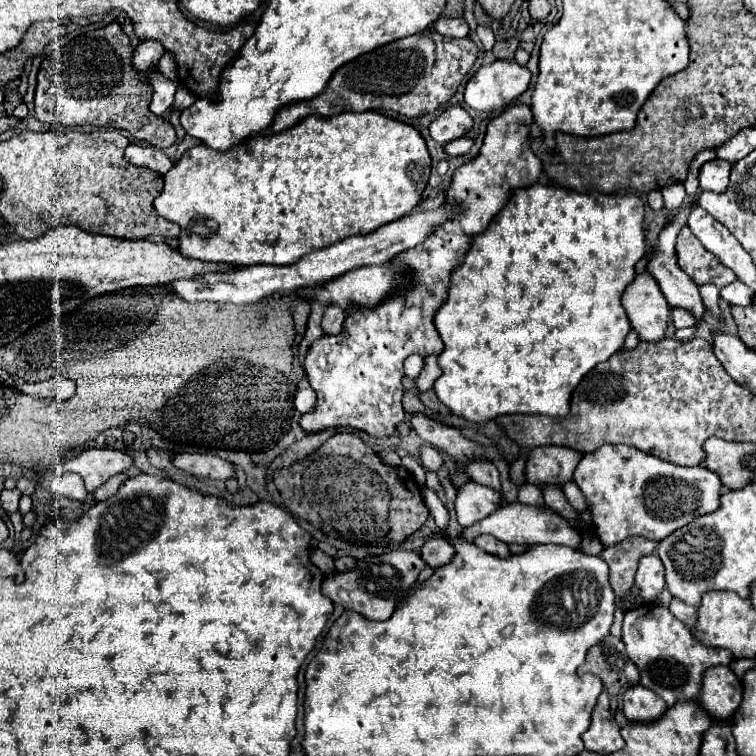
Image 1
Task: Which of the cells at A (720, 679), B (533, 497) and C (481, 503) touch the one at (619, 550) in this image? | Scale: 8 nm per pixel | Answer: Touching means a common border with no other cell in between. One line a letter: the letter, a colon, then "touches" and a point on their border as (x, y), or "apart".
A: apart
B: apart
C: apart

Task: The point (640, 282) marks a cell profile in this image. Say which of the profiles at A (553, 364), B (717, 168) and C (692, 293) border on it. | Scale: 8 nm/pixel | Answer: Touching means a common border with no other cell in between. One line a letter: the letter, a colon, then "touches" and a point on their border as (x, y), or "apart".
A: touches (623, 305)
B: apart
C: touches (659, 287)

